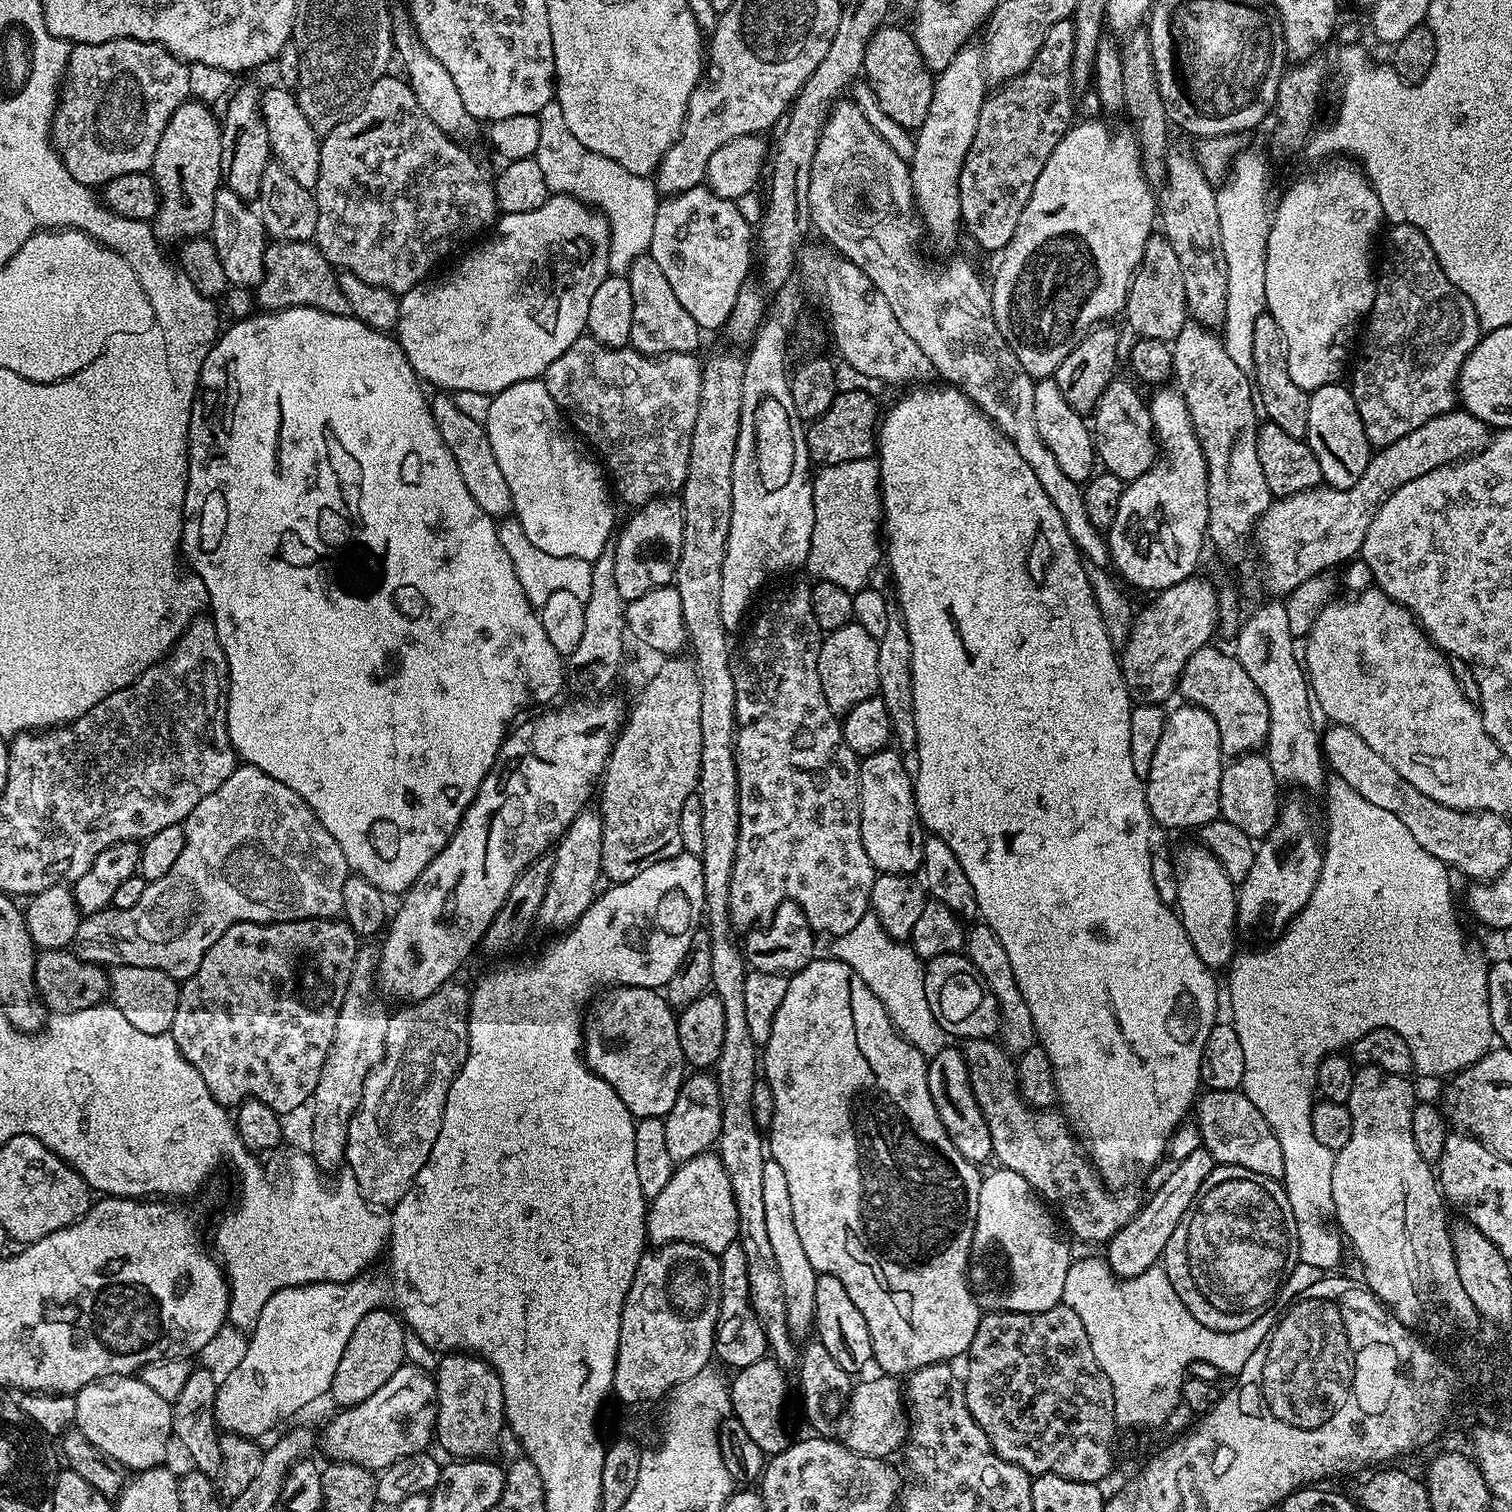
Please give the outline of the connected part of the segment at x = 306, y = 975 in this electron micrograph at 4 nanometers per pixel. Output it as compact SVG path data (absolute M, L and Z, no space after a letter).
M343 919L330 920L295 920L294 922L278 922L277 924L255 924L254 922L242 922L230 926L210 950L202 958L202 966L194 970L190 979L180 984L180 997L178 998L178 1011L174 1013L171 1036L186 1062L202 1074L202 1082L206 1082L206 1090L225 1106L239 1106L245 1100L257 1100L266 1102L270 1110L287 1114L296 1112L300 1107L311 1101L314 1090L318 1086L318 1074L322 1074L322 1066L326 1062L326 1054L334 1042L334 1030L338 1022L340 1007L344 1001L346 990L350 986L350 978L354 970L354 962L358 951L358 937L353 928L345 924Z

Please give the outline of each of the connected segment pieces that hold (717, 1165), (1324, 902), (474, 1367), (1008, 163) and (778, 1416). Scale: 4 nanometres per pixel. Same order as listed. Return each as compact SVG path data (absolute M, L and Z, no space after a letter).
M711 1151L673 1167L670 1182L666 1182L666 1187L648 1205L648 1240L656 1246L681 1240L719 1254L726 1246L737 1243L737 1230L738 1210L730 1178L719 1155Z
M1335 774L1327 777L1322 789L1324 804L1328 807L1328 837L1323 837L1322 851L1324 861L1318 882L1314 886L1314 894L1306 902L1306 906L1296 915L1293 920L1288 921L1287 928L1279 933L1277 944L1272 944L1268 949L1256 948L1253 952L1237 951L1232 957L1228 975L1228 1004L1232 1007L1230 1023L1236 1029L1238 1042L1242 1042L1242 1054L1246 1058L1246 1074L1242 1091L1254 1106L1258 1106L1258 1114L1266 1118L1270 1130L1274 1130L1274 1138L1278 1138L1278 1146L1282 1146L1282 1166L1284 1167L1284 1179L1282 1181L1286 1190L1286 1198L1290 1198L1290 1210L1294 1214L1296 1223L1296 1260L1306 1266L1318 1266L1321 1273L1328 1274L1340 1264L1342 1248L1342 1236L1331 1223L1324 1224L1324 1219L1329 1219L1332 1212L1332 1191L1330 1190L1330 1174L1334 1170L1336 1161L1334 1152L1322 1146L1314 1138L1311 1125L1311 1110L1314 1105L1314 1093L1317 1091L1316 1075L1320 1064L1325 1056L1331 1056L1337 1050L1347 1049L1362 1034L1379 1028L1394 1030L1394 1034L1402 1034L1402 1042L1410 1046L1410 1058L1412 1067L1424 1076L1444 1076L1451 1078L1463 1068L1468 1068L1474 1062L1478 1062L1490 1051L1494 1044L1494 1033L1490 1022L1490 1006L1488 1005L1488 964L1476 952L1468 949L1464 941L1464 932L1460 929L1460 920L1456 917L1456 908L1452 905L1454 891L1450 886L1447 877L1448 865L1443 864L1434 854L1422 850L1422 846L1415 840L1414 834L1406 830L1406 825L1390 810L1382 810L1382 806L1374 806L1374 802L1366 802L1354 786L1346 786L1341 776Z
M449 1352L439 1357L434 1373L436 1382L436 1434L434 1437L435 1443L441 1444L446 1451L449 1452L449 1457L459 1458L461 1460L479 1460L481 1458L495 1457L495 1452L500 1448L500 1435L505 1435L506 1421L504 1419L504 1395L502 1394L502 1384L500 1382L500 1373L491 1368L485 1360L479 1356L471 1355L467 1352Z
M1071 19L1054 22L1050 26L1050 34L1046 34L1046 42L1042 42L1042 50L1038 50L1036 60L1022 75L1009 80L999 90L985 99L982 110L978 114L978 130L974 134L974 142L970 142L970 150L966 154L966 162L962 162L960 175L960 219L965 233L972 235L972 240L980 248L999 254L1014 238L1014 229L1018 226L1018 218L1022 218L1022 210L1026 210L1026 202L1030 202L1030 194L1034 190L1034 182L1038 182L1038 174L1042 174L1042 166L1046 166L1046 158L1054 154L1054 146L1065 136L1074 123L1074 85L1072 83L1072 55L1074 54L1074 26Z
M765 1358L754 1362L754 1366L746 1366L735 1373L730 1380L730 1399L732 1401L731 1415L738 1422L750 1438L754 1438L756 1445L765 1454L775 1454L786 1450L790 1443L788 1428L784 1425L784 1399L788 1396L788 1380L785 1369L775 1360Z

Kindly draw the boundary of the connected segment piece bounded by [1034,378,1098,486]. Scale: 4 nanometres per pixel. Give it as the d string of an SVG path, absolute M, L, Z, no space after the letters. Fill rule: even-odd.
M1055 378L1036 380L1034 386L1034 422L1038 426L1038 434L1042 434L1042 442L1046 442L1046 446L1057 459L1062 474L1069 476L1075 484L1081 486L1087 484L1098 468L1092 429L1089 421L1081 413L1076 412L1074 406L1070 406L1070 402L1066 402L1062 390L1058 390L1058 382Z

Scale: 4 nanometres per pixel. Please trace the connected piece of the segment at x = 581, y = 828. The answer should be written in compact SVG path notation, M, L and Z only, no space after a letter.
M585 807L570 822L554 848L550 886L546 886L546 898L536 914L537 925L549 928L552 934L560 934L572 927L598 895L596 883L602 880L602 818L595 807Z

